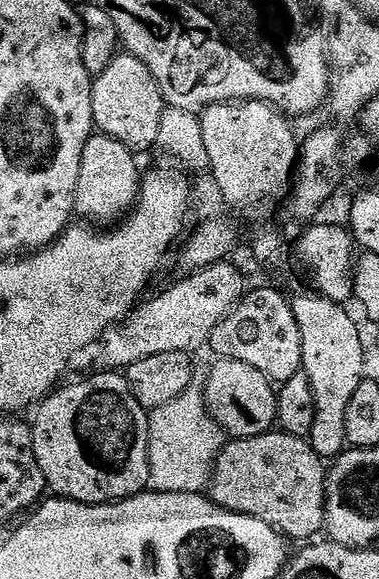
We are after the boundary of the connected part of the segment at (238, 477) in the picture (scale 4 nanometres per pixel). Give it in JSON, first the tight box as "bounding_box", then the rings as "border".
{"bounding_box":[207,430,326,542],"border":[[[274,430],[246,440],[230,439],[218,454],[217,463],[213,465],[213,479],[209,482],[207,492],[220,508],[225,508],[229,512],[247,514],[251,518],[259,518],[276,528],[290,541],[309,542],[316,537],[313,535],[317,531],[319,533],[322,531],[325,522],[326,475],[326,461],[318,456],[306,437],[292,436]]]}

